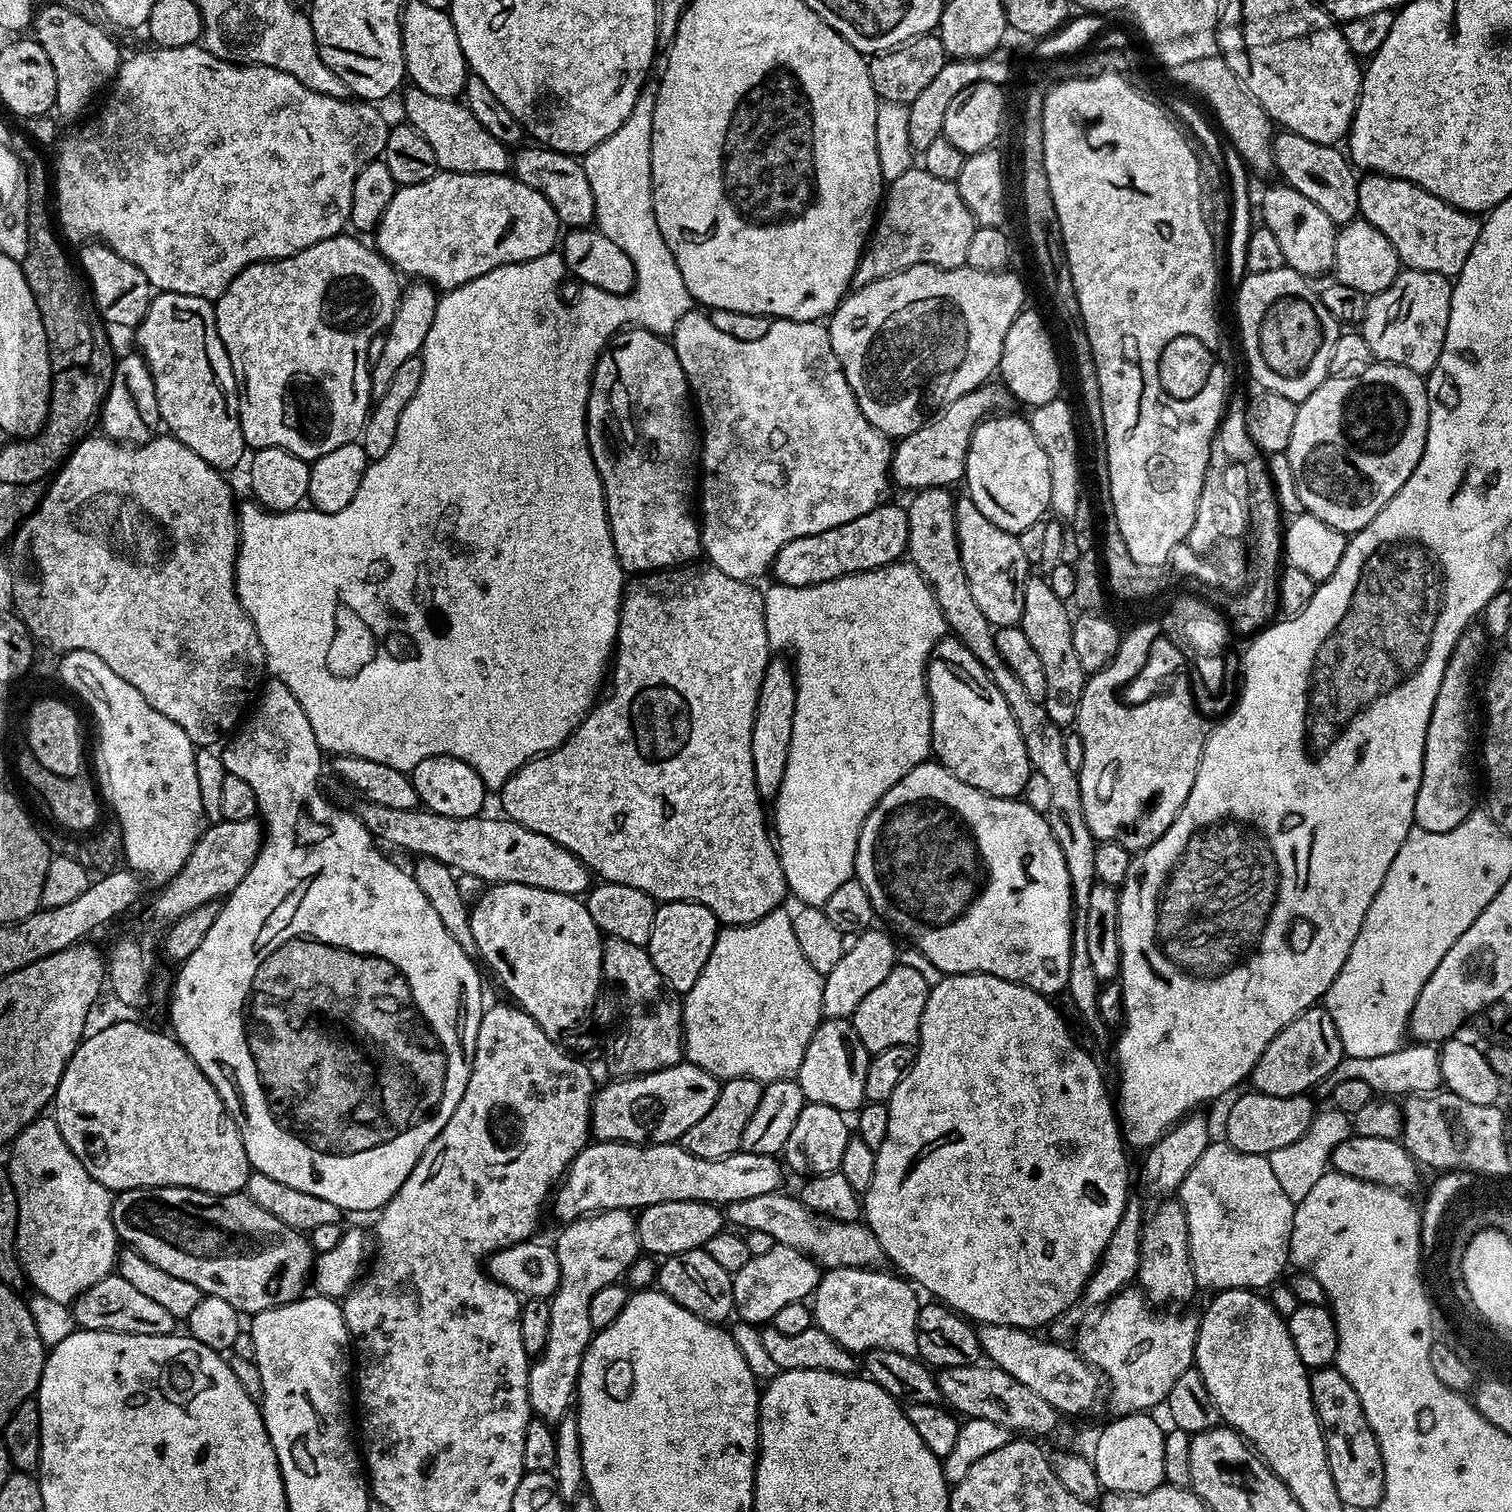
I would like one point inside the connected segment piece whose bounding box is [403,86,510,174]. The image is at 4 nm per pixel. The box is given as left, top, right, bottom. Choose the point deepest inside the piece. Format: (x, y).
(461, 144)

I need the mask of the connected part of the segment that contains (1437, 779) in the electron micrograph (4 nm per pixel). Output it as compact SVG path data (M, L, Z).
M1469 626L1460 635L1452 656L1448 659L1446 674L1442 674L1442 684L1438 686L1438 696L1434 698L1434 710L1430 710L1430 722L1426 726L1426 746L1422 758L1422 782L1418 786L1418 798L1414 802L1414 824L1415 827L1434 834L1446 834L1446 830L1454 830L1454 826L1461 824L1474 810L1474 804L1472 804L1472 679L1476 676L1476 663L1479 662L1480 655L1484 652L1484 640L1486 641L1486 633L1480 626Z

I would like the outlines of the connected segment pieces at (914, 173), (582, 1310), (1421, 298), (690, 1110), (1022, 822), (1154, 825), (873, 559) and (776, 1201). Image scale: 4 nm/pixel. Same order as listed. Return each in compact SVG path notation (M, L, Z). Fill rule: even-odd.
M913 166L887 185L874 231L860 256L851 287L865 288L867 284L878 278L886 278L915 264L933 264L939 268L963 268L966 265L970 238L974 238L974 230L977 227L977 222L972 217L966 202L962 200L962 194L954 180L934 178L934 174L927 172L924 167Z
M627 1208L579 1216L561 1228L564 1229L560 1237L554 1240L560 1285L550 1297L550 1330L546 1334L546 1346L528 1369L528 1401L533 1413L553 1426L569 1415L573 1407L582 1358L594 1335L590 1326L590 1298L594 1298L602 1286L617 1283L642 1252L636 1216Z
M1404 270L1386 291L1371 297L1358 331L1366 338L1373 357L1421 374L1431 372L1438 362L1438 354L1442 354L1442 342L1450 322L1452 286L1453 281L1441 272Z
M687 1062L663 1068L657 1072L646 1072L638 1076L616 1078L605 1088L597 1087L592 1098L590 1132L597 1141L613 1140L619 1144L671 1144L679 1141L690 1126L705 1116L720 1093L721 1081L706 1070Z
M925 762L920 764L914 770L910 770L910 774L903 776L898 783L890 786L890 790L886 790L886 794L882 794L882 798L874 806L874 810L870 810L870 814L866 818L866 822L862 822L862 830L858 838L858 846L856 847L856 870L855 879L862 882L862 886L866 886L866 894L870 894L870 902L872 903L873 913L877 917L880 916L888 924L893 924L898 931L904 936L909 936L911 947L917 948L934 964L934 966L945 974L955 974L957 972L985 972L991 976L997 976L1003 980L1012 980L1015 984L1024 984L1027 988L1033 988L1035 992L1041 993L1049 998L1055 997L1055 992L1063 993L1068 986L1070 978L1070 942L1072 941L1072 887L1070 886L1070 874L1066 872L1066 858L1062 856L1062 850L1058 846L1058 842L1054 838L1054 834L1050 830L1045 813L1035 812L1034 809L1025 804L1023 799L1009 798L1007 796L991 796L982 790L978 790L974 786L970 786L966 782L962 782L958 778L954 778L952 772L947 772L943 764L939 762ZM968 836L972 839L972 844L976 847L976 852L980 855L980 864L984 867L984 885L976 892L976 897L972 900L972 856L968 853Z
M1147 622L1123 633L1116 656L1100 672L1091 673L1085 679L1074 725L1084 747L1078 775L1086 826L1090 826L1097 841L1114 840L1133 854L1158 842L1158 838L1170 830L1174 818L1178 818L1178 810L1182 810L1194 786L1204 741L1210 731L1209 721L1188 708L1188 696L1184 696L1184 692L1176 692L1176 696L1168 696L1164 700L1152 700L1152 704L1144 704L1144 708L1134 708L1132 712L1124 712L1124 708L1116 708L1116 704L1112 704L1112 688L1116 688L1120 680L1128 680L1128 676L1138 674L1140 660L1144 660L1144 652L1148 649L1148 640L1152 640L1152 628Z
M885 502L862 514L862 518L854 518L854 522L842 522L842 526L834 526L822 534L810 534L806 538L794 538L794 542L786 542L778 550L778 554L772 560L770 569L775 583L786 586L810 586L830 582L834 578L849 576L855 572L869 572L875 568L884 568L888 564L895 564L907 553L908 535L910 534L910 522L908 521L907 507L891 502Z
M781 1190L770 1194L758 1194L758 1198L742 1198L742 1202L727 1205L727 1223L733 1229L743 1230L745 1233L763 1230L764 1233L770 1234L770 1238L774 1238L777 1244L785 1244L798 1250L803 1256L809 1256L824 1270L830 1268L876 1268L883 1265L880 1263L885 1263L886 1257L882 1246L876 1235L868 1229L867 1223L854 1220L835 1220L829 1216L823 1216L821 1212L808 1208L795 1195L787 1196L786 1192Z

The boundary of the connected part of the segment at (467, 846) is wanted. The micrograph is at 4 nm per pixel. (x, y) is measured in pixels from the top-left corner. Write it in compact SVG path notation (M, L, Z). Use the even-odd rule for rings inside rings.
M367 802L359 806L360 821L377 841L385 840L404 852L413 852L416 858L434 858L457 873L465 872L476 880L485 880L485 885L521 884L575 897L589 891L590 873L574 853L546 838L546 834L538 834L513 820L495 820L489 814L450 818L446 814L430 812L423 806L410 810L394 810L394 806L378 806Z

